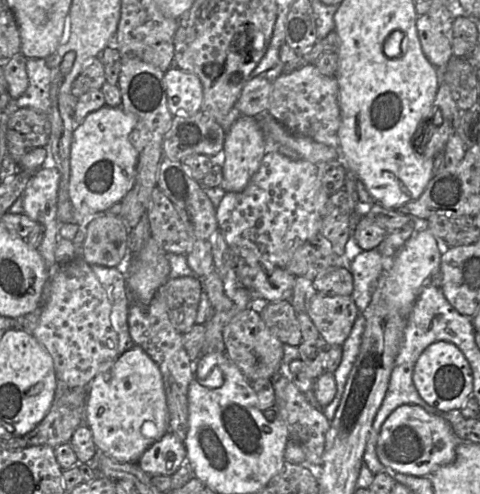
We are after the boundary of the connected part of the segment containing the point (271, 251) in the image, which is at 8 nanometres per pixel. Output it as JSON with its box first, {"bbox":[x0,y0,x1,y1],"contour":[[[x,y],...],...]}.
{"bbox":[216,149,329,267],"contour":[[[268,149],[257,172],[244,190],[226,191],[216,210],[218,229],[227,244],[247,264],[270,262],[285,267],[295,250],[304,242],[320,234],[321,222],[329,199],[318,174],[318,166],[303,158],[293,160],[274,149]]]}

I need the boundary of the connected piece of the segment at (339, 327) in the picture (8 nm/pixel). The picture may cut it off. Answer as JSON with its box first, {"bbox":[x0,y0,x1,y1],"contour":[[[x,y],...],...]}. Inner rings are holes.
{"bbox":[307,293,359,347],"contour":[[[316,293],[307,314],[328,347],[342,346],[359,315],[352,296]]]}

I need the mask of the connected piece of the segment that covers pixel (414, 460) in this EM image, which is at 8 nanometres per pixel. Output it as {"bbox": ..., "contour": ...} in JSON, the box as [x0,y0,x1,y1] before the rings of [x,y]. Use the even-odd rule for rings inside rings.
{"bbox":[376,404,461,477],"contour":[[[404,404],[396,408],[384,422],[376,452],[386,469],[417,477],[429,477],[438,468],[454,461],[456,447],[461,441],[443,416],[431,414],[418,405]]]}

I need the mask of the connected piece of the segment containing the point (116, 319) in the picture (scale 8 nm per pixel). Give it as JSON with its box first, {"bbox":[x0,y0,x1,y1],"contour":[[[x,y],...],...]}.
{"bbox":[91,265,135,355],"contour":[[[91,265],[98,280],[105,289],[111,304],[111,323],[118,335],[118,352],[122,355],[135,345],[128,326],[128,289],[126,275],[118,267]]]}

